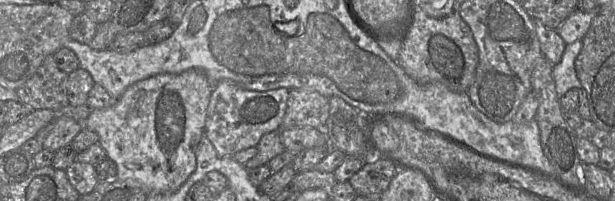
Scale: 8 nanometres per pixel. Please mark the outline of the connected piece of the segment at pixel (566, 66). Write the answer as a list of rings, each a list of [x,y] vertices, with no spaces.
[[[581,40],[566,44],[561,61],[558,64],[553,65],[552,77],[559,98],[570,89],[581,88],[581,82],[578,79],[575,70],[575,60],[580,53],[581,48]]]

